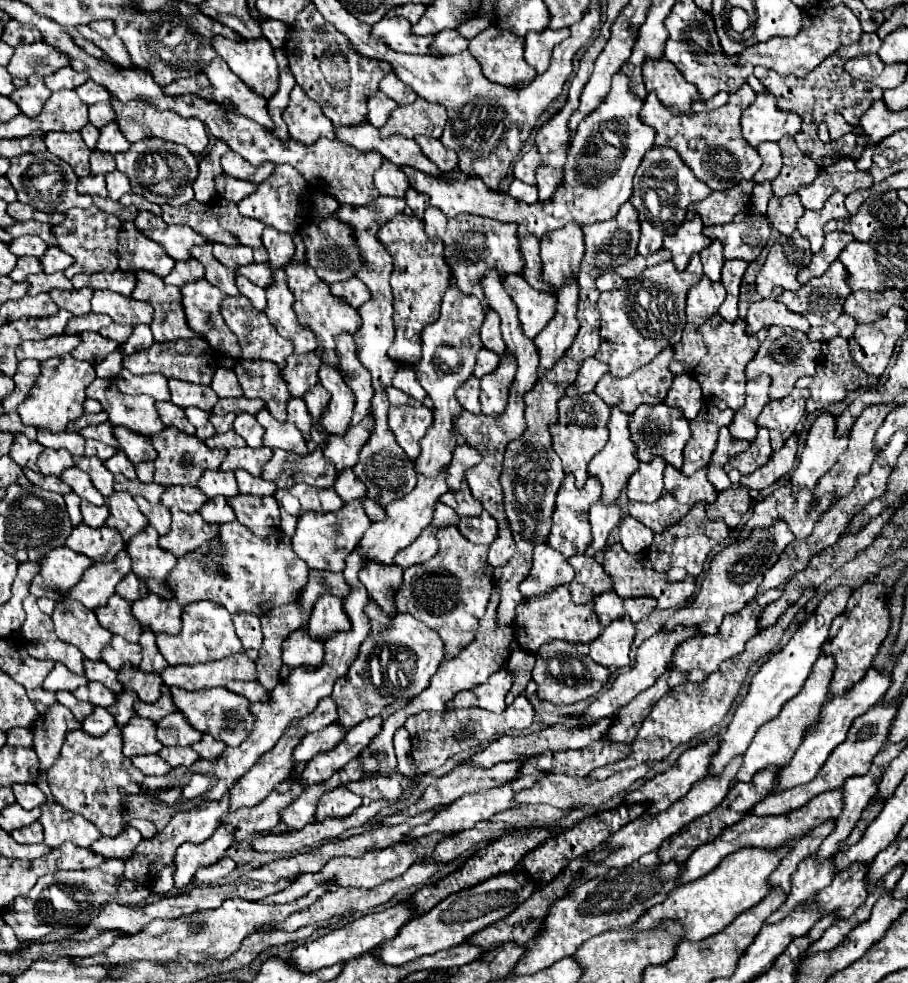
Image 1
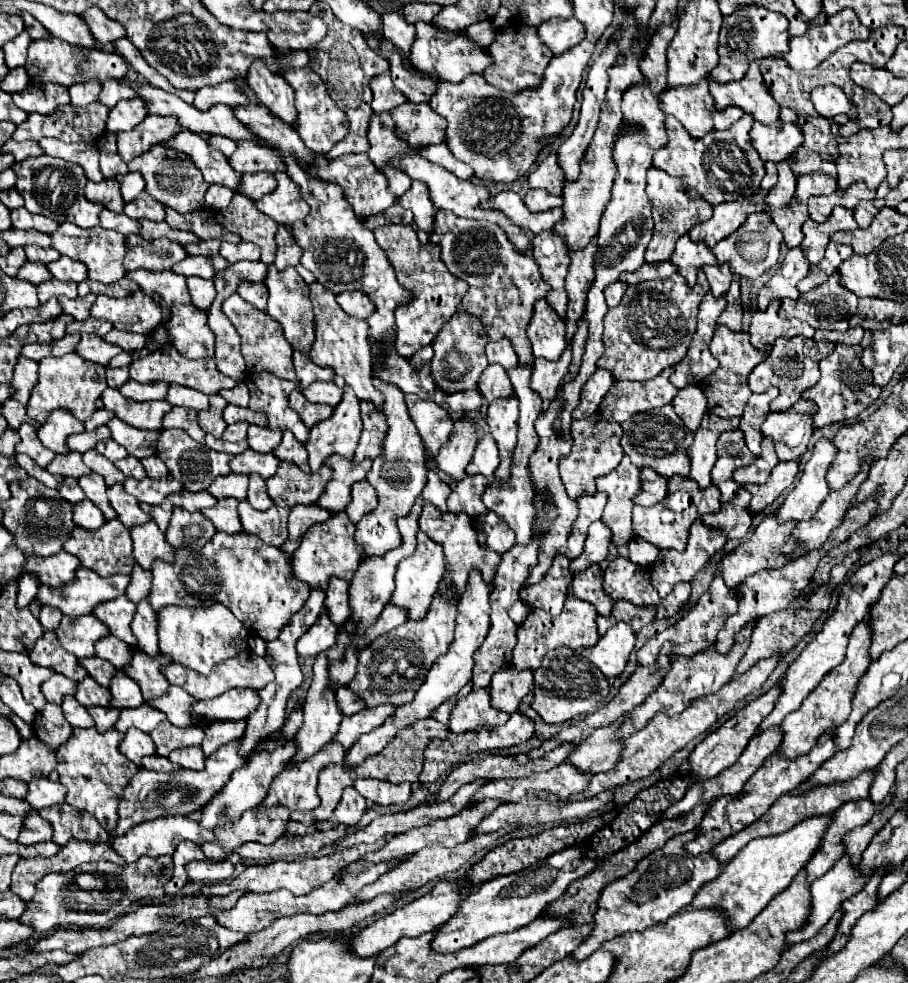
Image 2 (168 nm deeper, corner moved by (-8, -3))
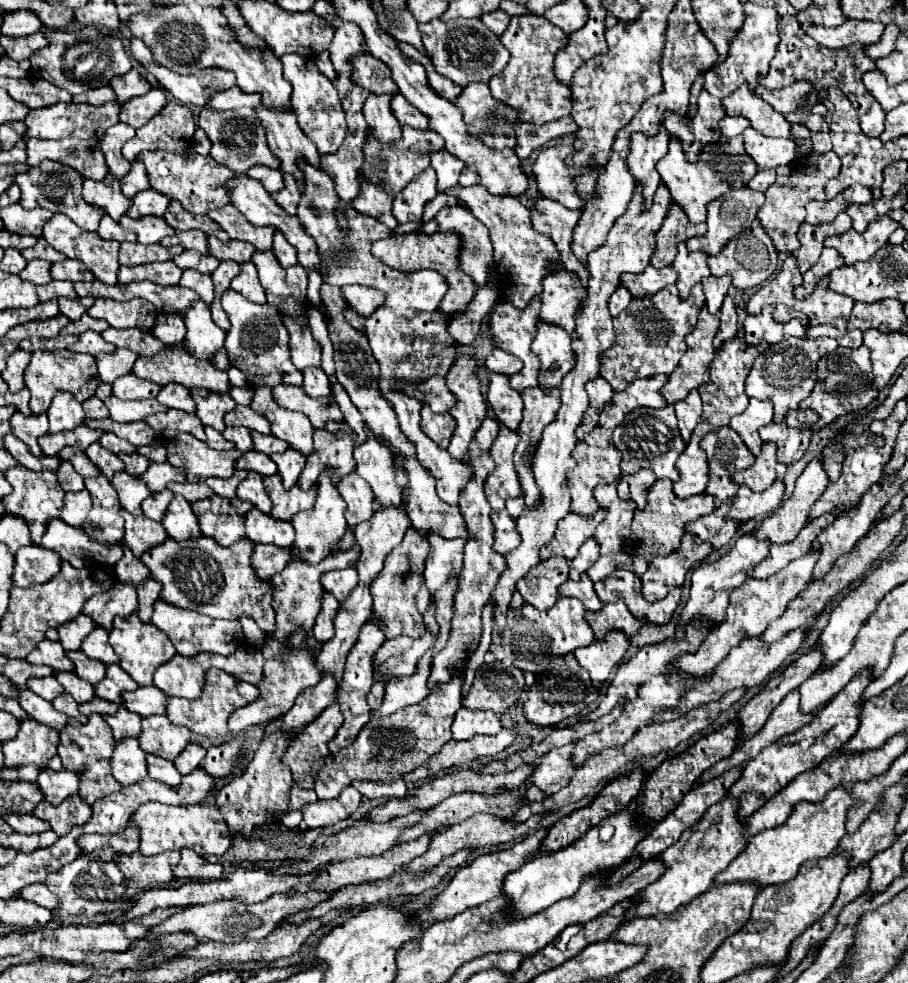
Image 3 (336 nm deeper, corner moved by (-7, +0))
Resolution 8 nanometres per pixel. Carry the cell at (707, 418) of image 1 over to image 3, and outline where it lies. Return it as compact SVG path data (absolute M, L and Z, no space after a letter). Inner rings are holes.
M700 422L686 450L676 460L676 468L680 472L680 480L674 484L674 492L678 498L690 498L694 494L704 492L704 484L708 484L708 464L704 460L704 450L700 448L700 440L704 434L716 430L716 426Z

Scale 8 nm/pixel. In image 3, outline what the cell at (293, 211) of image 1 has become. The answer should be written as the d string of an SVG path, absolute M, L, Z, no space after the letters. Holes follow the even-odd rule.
M284 176L284 188L280 192L276 192L276 196L272 196L288 214L296 214L298 202L300 202L300 190L296 186L296 182L290 176Z

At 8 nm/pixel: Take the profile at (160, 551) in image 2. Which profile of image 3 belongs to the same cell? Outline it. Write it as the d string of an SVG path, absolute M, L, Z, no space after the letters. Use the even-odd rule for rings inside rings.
M122 510L122 516L126 520L126 534L124 534L124 544L134 552L136 558L142 556L148 548L154 548L156 544L162 544L168 534L164 532L164 526L160 522L148 520L148 518L136 518L128 516L128 512Z

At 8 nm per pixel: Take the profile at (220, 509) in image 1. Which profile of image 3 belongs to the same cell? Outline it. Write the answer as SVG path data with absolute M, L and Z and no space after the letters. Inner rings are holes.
M216 494L192 504L202 536L212 538L220 546L232 546L246 538L244 518L252 508L252 504L242 502L240 498L224 498Z

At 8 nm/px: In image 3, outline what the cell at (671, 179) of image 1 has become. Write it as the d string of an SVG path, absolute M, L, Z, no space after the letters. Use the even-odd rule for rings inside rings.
M672 204L660 232L656 234L656 252L652 256L654 268L666 268L674 262L676 256L676 244L686 242L692 236L702 236L706 232L706 224L692 226L688 224L688 218L684 216L682 208L678 204Z

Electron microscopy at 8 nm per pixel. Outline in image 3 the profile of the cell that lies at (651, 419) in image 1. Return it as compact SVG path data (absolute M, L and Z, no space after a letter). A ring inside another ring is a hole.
M636 408L624 416L620 426L614 430L614 446L622 454L622 472L624 474L634 474L640 468L650 468L656 478L670 478L672 482L678 480L676 472L676 460L684 452L684 442L680 440L680 432L676 426L676 416L674 408Z

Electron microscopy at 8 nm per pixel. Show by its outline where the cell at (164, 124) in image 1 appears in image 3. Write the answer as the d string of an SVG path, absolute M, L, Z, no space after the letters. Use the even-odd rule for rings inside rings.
M236 176L236 180L232 180L232 184L228 184L228 188L232 188L232 204L256 226L274 226L276 230L280 230L284 234L284 238L298 250L298 264L304 266L306 272L322 272L324 270L324 264L320 260L320 254L318 254L318 248L316 248L316 242L312 240L312 236L306 234L304 226L300 224L300 220L296 216L290 216L288 212L284 212L274 200L272 196L264 190L264 186L248 176Z

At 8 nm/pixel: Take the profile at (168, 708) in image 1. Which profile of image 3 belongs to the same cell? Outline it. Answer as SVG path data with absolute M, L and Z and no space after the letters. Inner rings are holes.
M118 708L114 716L104 716L108 726L112 728L114 740L122 742L124 738L138 738L140 736L140 716L134 712L128 712L126 708Z

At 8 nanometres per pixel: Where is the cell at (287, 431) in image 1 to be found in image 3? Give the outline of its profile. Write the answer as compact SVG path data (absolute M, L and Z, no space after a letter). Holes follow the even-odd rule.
M290 448L290 452L272 454L270 458L272 458L272 460L276 462L276 466L278 466L278 476L282 478L284 490L290 490L290 488L298 482L300 472L302 472L302 468L304 468L304 464L306 464L304 454L292 452L292 448Z

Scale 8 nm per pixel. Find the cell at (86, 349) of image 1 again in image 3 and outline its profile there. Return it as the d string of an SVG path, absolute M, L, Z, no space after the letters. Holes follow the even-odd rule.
M88 330L88 332L84 332L84 334L78 336L76 344L72 344L70 350L72 352L86 352L86 354L96 356L96 352L114 352L114 346L108 344L108 342L104 342L100 334Z

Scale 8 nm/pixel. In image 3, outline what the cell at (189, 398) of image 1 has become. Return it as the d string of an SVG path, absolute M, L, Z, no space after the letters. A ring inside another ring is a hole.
M168 384L160 390L160 394L156 396L156 400L160 404L164 404L166 408L176 408L176 410L184 410L184 412L194 412L196 404L190 396L188 388L180 388L180 384Z

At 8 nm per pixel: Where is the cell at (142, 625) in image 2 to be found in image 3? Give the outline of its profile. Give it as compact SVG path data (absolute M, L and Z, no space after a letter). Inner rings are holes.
M148 578L138 584L138 616L140 620L148 622L152 616L152 604L160 598L162 584L156 582L154 578Z

